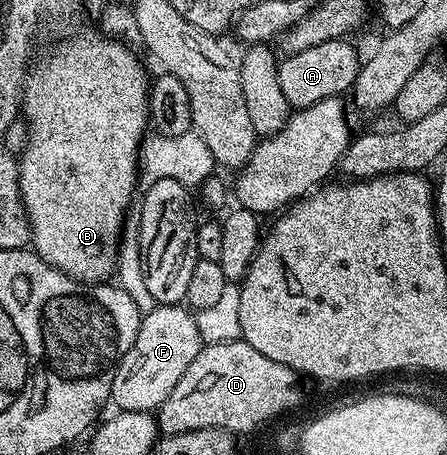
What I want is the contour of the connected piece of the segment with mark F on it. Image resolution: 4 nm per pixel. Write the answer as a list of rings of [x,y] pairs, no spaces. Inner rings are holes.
[[[160,305],[148,310],[139,322],[133,347],[116,362],[111,401],[121,411],[154,412],[169,397],[177,380],[197,357],[203,346],[194,314],[184,306]]]

